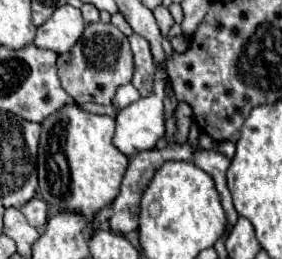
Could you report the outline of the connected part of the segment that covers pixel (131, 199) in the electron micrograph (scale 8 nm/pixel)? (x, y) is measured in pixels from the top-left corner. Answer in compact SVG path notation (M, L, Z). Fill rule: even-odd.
M189 143L171 145L171 147L165 147L165 149L149 149L149 151L141 151L137 155L133 155L129 159L129 169L127 169L127 173L123 177L121 191L113 201L113 215L109 219L111 229L121 231L121 233L123 231L135 231L139 227L139 201L141 201L141 195L143 195L145 187L149 185L149 181L153 179L155 171L167 161L191 161L191 159L193 159L193 151L191 151Z

